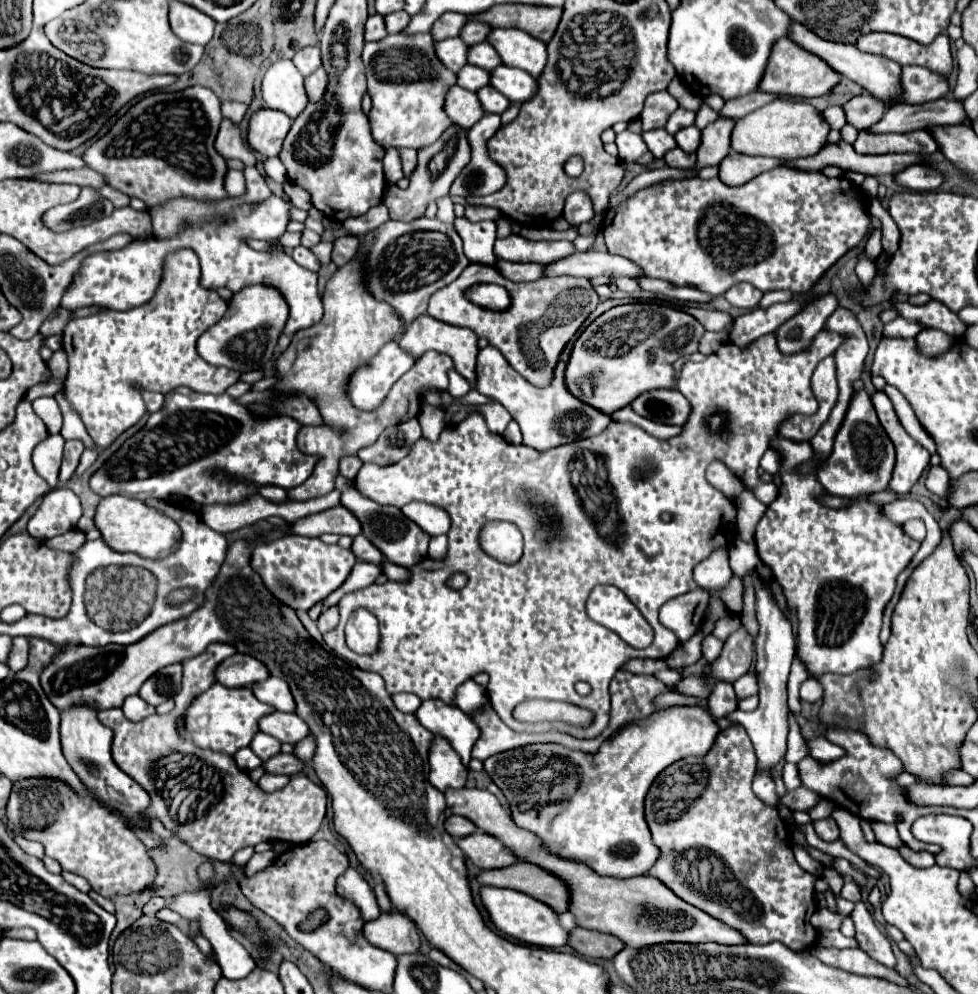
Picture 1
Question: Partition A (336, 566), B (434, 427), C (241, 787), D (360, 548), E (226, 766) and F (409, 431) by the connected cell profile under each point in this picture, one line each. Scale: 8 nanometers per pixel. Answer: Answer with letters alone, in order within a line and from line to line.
A
B
C E
D
F

